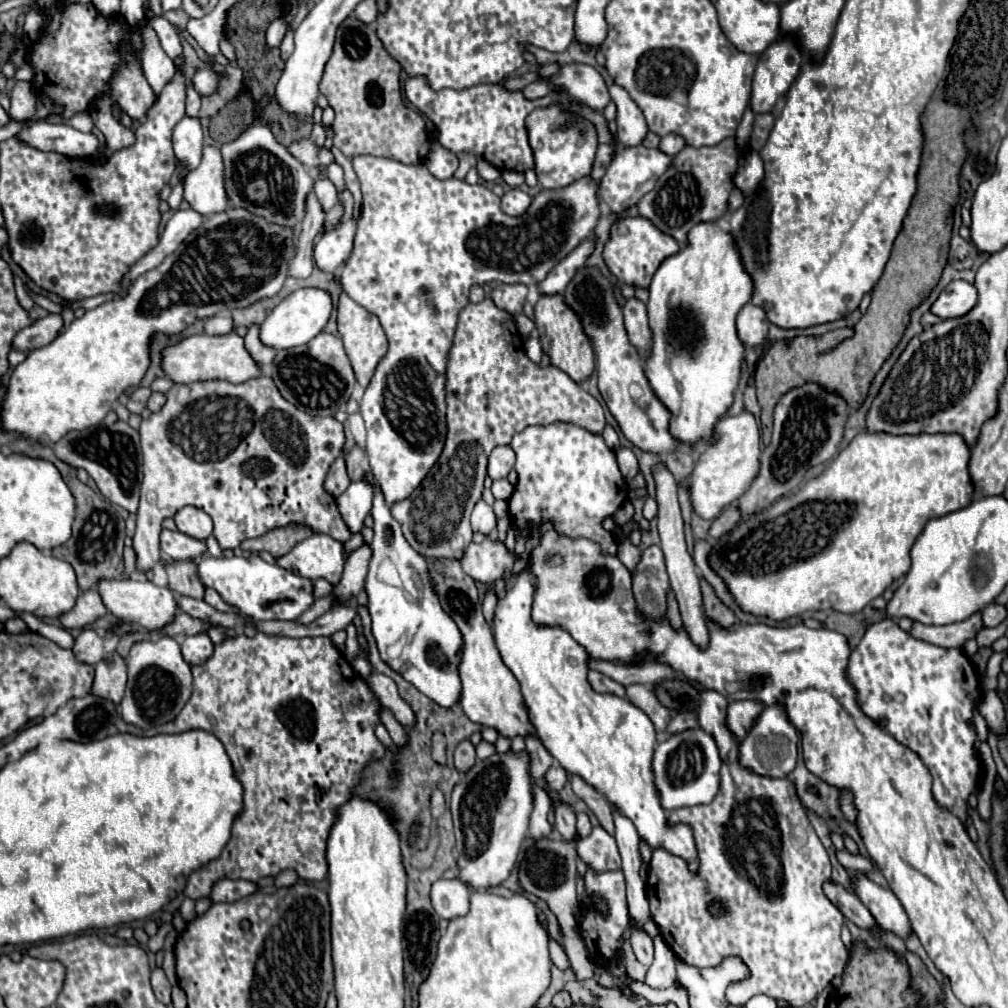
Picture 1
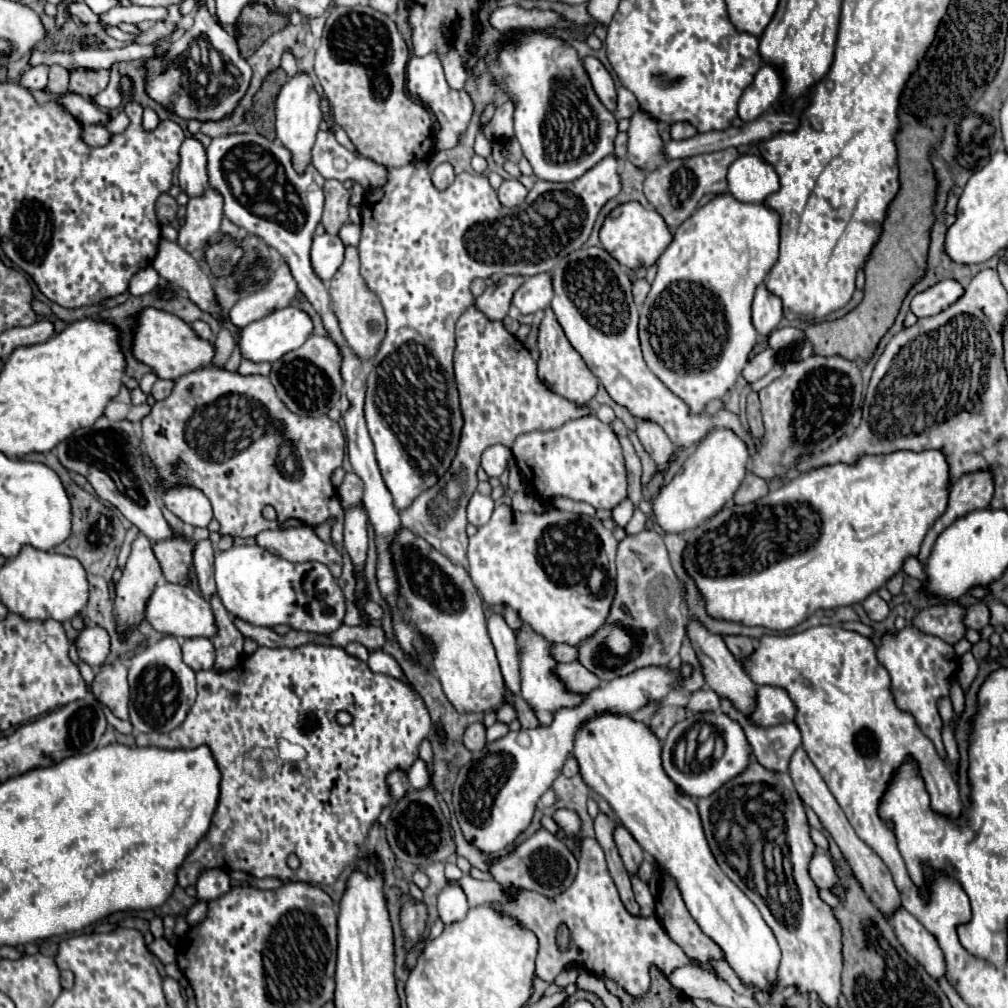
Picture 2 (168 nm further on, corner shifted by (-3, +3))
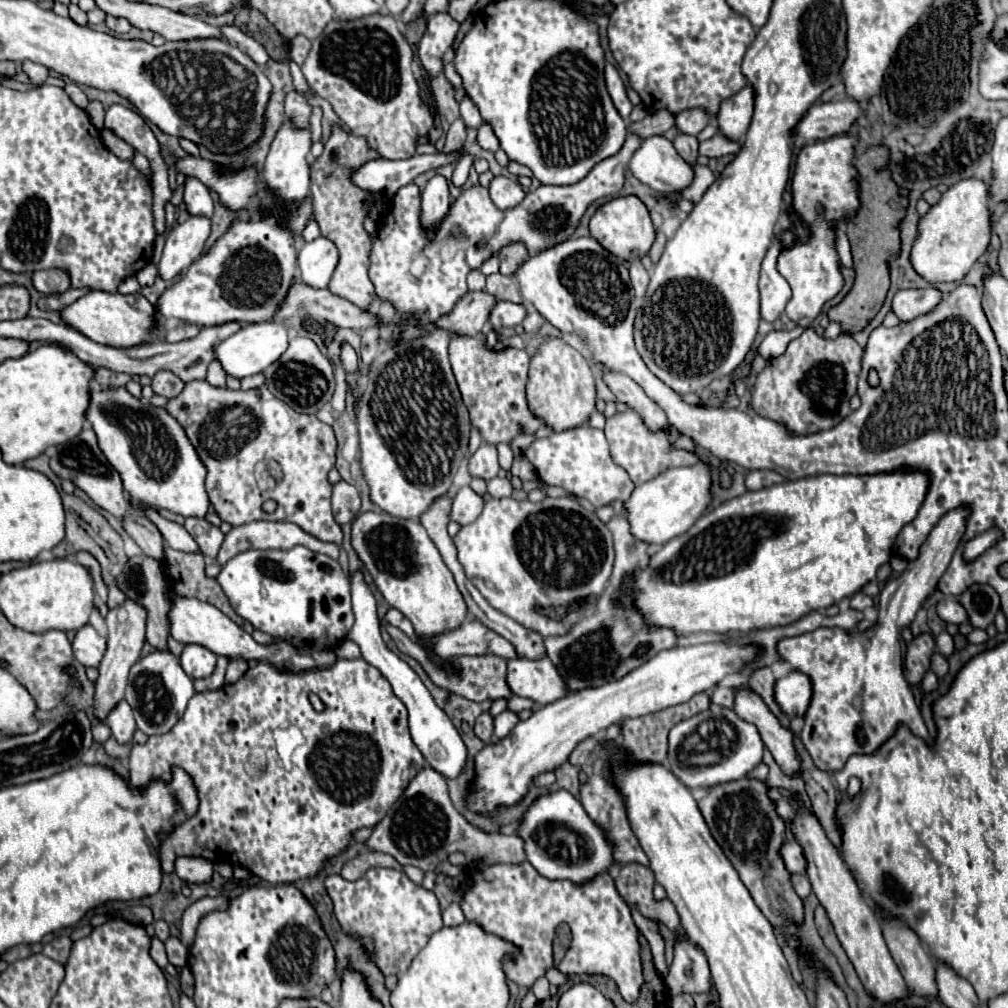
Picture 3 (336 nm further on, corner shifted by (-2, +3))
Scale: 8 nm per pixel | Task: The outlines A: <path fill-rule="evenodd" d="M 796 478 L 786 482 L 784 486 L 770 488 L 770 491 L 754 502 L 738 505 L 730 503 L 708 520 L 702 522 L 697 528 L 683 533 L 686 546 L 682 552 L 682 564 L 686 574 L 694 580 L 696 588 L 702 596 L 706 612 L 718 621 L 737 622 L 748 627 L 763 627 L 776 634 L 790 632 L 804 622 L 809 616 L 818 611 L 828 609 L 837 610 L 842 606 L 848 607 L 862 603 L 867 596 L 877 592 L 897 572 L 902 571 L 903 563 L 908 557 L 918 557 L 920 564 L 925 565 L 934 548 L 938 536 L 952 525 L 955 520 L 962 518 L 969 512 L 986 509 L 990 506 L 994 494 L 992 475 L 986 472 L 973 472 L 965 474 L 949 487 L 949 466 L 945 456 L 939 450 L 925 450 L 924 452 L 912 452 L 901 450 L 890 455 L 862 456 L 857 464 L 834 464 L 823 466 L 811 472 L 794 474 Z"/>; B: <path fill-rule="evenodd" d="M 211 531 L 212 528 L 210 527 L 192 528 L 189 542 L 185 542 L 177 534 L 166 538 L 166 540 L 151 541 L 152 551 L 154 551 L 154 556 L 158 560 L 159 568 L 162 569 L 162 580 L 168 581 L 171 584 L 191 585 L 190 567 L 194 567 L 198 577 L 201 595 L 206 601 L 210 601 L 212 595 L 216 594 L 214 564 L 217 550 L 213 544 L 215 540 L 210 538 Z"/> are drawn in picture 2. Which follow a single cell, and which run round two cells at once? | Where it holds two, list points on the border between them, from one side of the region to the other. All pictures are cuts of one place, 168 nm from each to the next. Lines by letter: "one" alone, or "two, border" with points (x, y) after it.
A: two, border (949, 487), (945, 509), (925, 533), (917, 556)
B: two, border (209, 538), (200, 539), (193, 546), (192, 566)

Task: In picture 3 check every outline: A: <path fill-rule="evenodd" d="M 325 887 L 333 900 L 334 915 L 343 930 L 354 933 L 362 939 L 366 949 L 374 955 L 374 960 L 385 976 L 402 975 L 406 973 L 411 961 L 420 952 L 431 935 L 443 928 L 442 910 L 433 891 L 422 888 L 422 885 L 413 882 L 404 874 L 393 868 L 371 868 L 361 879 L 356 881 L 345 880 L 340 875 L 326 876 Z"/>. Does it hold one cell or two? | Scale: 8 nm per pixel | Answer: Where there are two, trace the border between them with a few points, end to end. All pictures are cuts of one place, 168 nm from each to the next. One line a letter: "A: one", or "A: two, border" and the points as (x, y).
A: one

